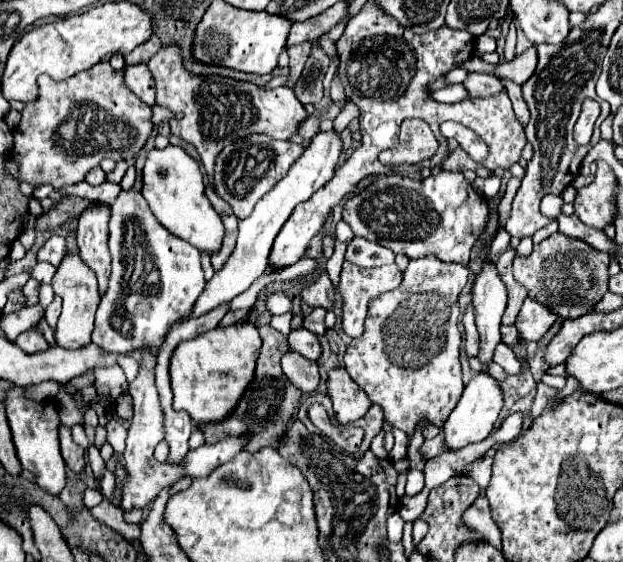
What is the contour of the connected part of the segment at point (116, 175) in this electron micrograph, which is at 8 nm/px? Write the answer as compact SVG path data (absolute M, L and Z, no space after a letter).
M126 161L117 162L114 170L106 173L106 181L112 181L112 183L120 183L122 181L122 177L124 177L127 169L128 163Z

